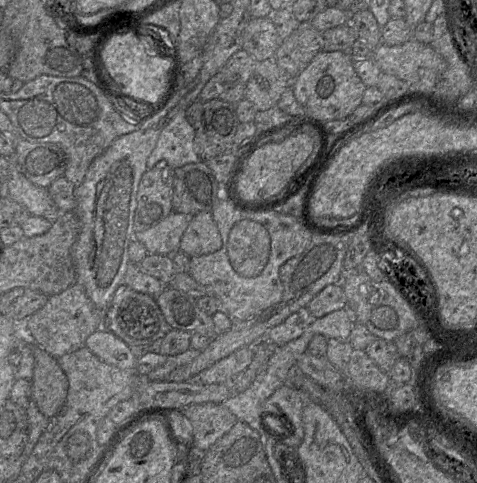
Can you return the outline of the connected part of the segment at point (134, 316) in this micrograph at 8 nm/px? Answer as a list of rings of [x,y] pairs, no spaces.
[[[125,284],[116,289],[109,307],[103,312],[102,328],[112,332],[128,346],[152,344],[172,329],[153,297],[137,292]]]

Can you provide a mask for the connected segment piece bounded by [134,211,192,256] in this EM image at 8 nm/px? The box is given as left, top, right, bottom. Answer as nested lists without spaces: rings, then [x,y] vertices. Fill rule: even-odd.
[[[172,211],[155,226],[135,232],[134,239],[146,247],[148,254],[171,256],[179,251],[181,238],[191,217]]]

